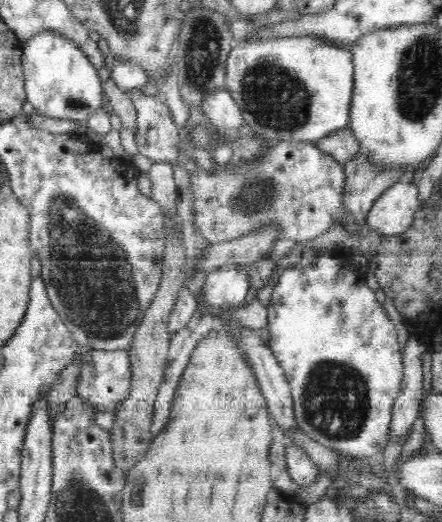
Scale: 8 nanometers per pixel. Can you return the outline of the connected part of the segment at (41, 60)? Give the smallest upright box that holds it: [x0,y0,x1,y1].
[22,31,103,122]

